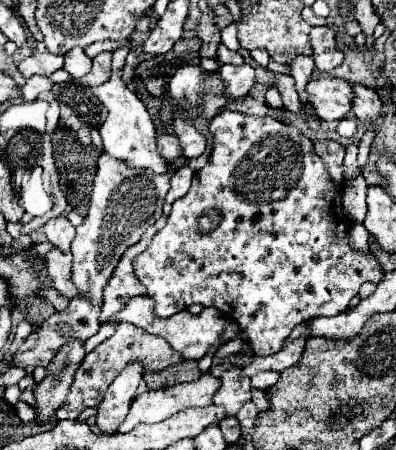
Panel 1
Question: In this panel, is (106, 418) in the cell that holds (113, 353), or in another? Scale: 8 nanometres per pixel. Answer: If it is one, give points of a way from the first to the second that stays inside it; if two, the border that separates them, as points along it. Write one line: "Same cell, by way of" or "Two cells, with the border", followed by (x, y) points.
Two cells, with the border (98, 408), (102, 404), (109, 385), (115, 380), (117, 375), (122, 373), (127, 363), (142, 363), (142, 368), (145, 371)

